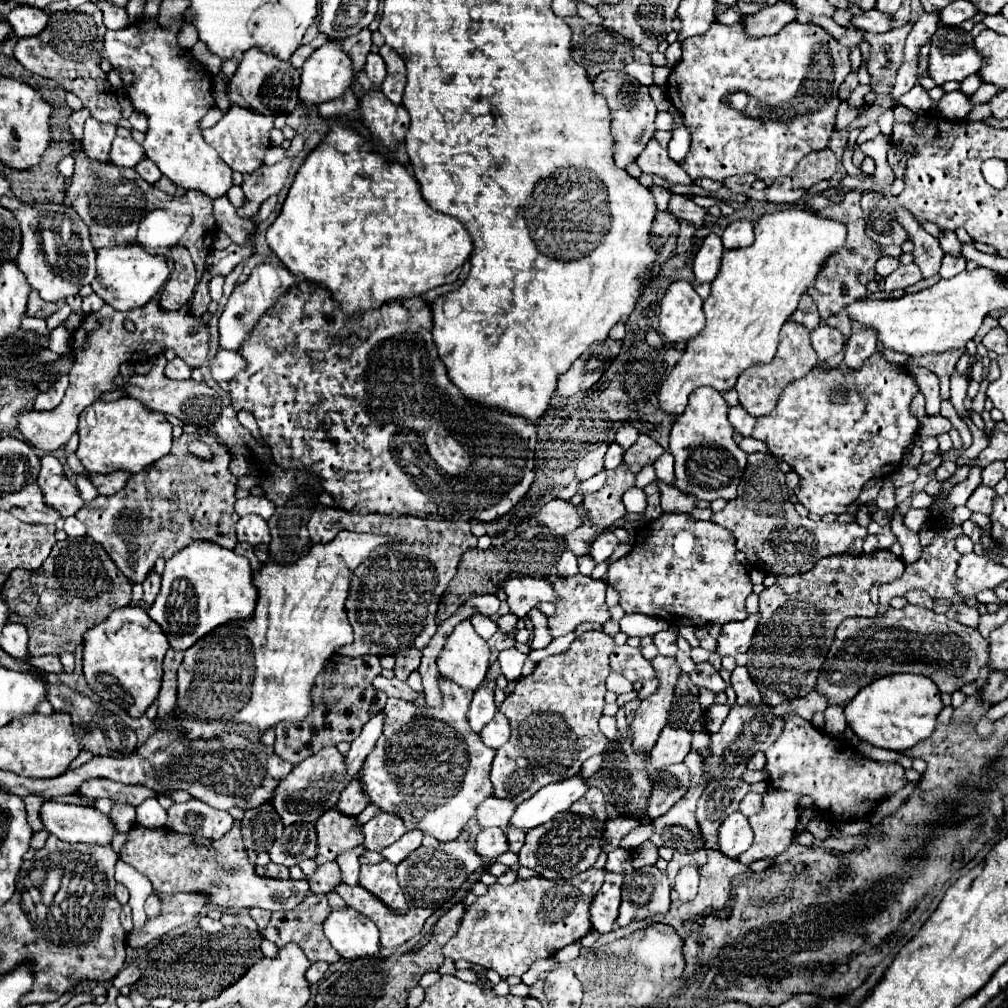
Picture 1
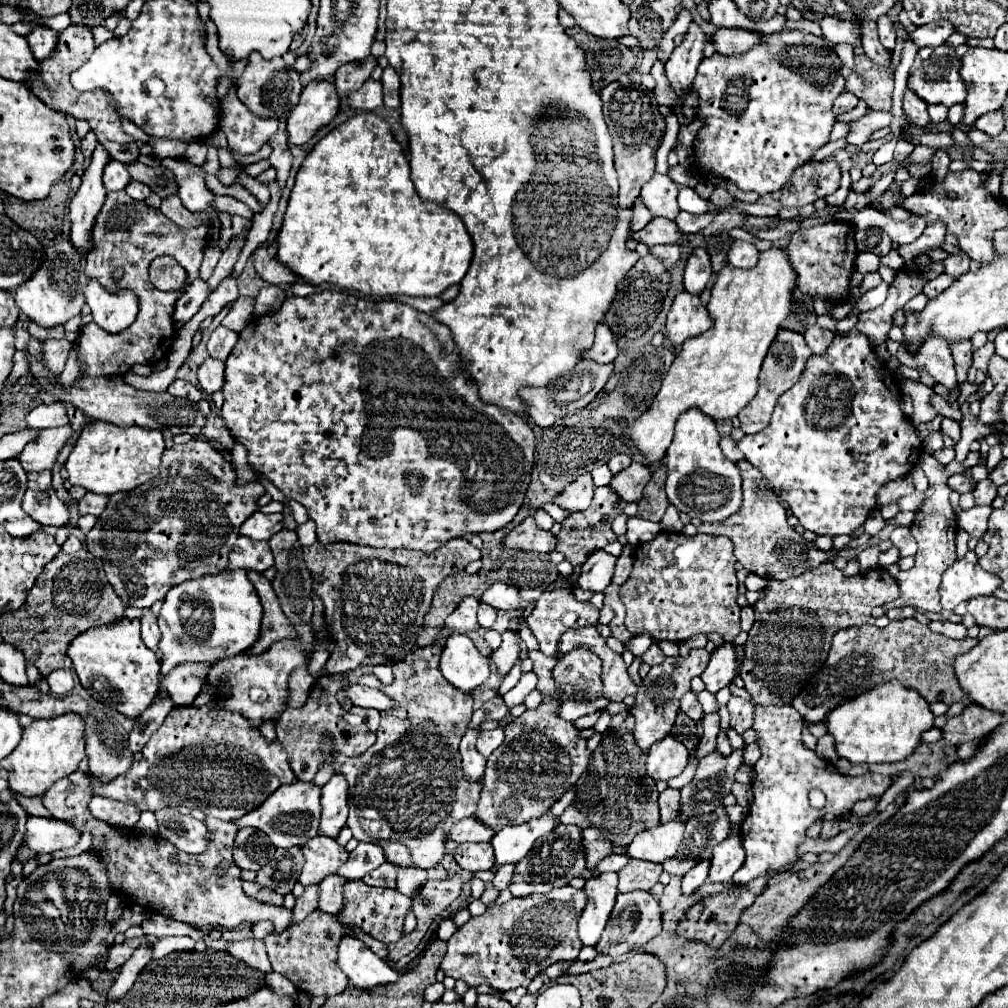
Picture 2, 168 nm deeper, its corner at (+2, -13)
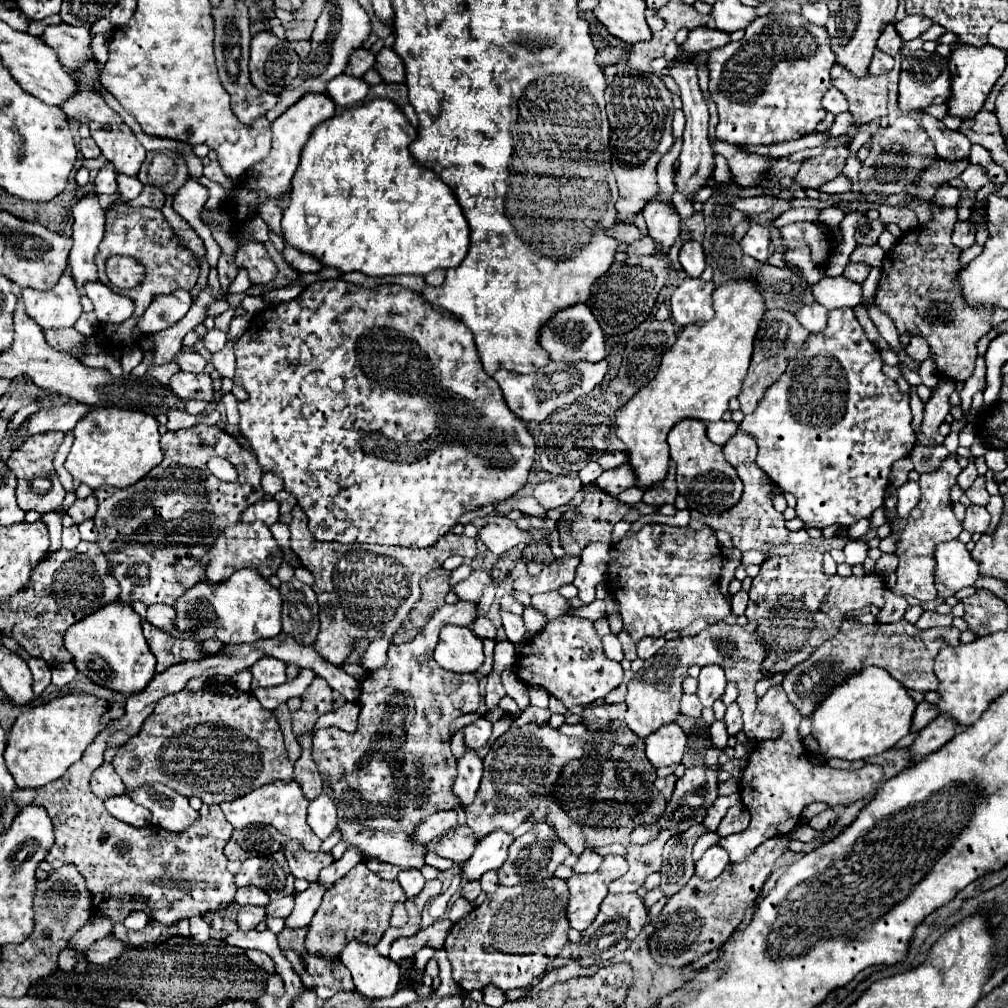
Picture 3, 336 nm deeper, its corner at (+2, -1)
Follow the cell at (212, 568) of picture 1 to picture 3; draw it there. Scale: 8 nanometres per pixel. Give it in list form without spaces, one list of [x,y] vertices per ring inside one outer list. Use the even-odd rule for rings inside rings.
[[[238,569],[232,577],[220,583],[212,583],[208,579],[196,583],[176,601],[174,609],[174,629],[178,633],[188,633],[196,643],[204,643],[206,639],[218,639],[222,645],[252,643],[282,631],[282,597],[276,587],[268,585],[268,581],[252,569]]]

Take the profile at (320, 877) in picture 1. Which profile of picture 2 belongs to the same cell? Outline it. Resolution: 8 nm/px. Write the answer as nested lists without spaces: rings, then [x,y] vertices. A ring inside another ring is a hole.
[[[308,885],[306,891],[296,899],[296,905],[292,909],[292,923],[304,921],[312,911],[318,907],[318,885]]]

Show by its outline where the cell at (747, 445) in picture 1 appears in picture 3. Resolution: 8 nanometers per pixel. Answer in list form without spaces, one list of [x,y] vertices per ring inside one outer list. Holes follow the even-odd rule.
[[[716,421],[716,423],[708,423],[708,437],[718,443],[724,445],[734,433],[736,433],[738,425],[734,421]]]

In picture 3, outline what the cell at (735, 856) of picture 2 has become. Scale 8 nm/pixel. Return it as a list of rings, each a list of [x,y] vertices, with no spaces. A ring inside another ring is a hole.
[[[712,845],[702,855],[702,859],[696,863],[696,875],[700,875],[706,881],[712,881],[712,879],[716,879],[724,871],[724,867],[728,863],[730,863],[728,851],[722,845]]]

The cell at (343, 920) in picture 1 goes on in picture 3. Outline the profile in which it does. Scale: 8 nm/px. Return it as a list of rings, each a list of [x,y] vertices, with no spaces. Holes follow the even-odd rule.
[[[350,941],[340,953],[342,963],[350,969],[356,991],[366,997],[382,999],[392,997],[400,985],[400,967],[390,959],[380,955],[374,947]]]

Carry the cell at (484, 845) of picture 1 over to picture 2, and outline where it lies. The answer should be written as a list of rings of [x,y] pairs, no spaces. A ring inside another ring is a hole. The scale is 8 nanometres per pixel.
[[[460,843],[454,849],[454,859],[464,871],[484,871],[492,869],[494,853],[490,843]]]

